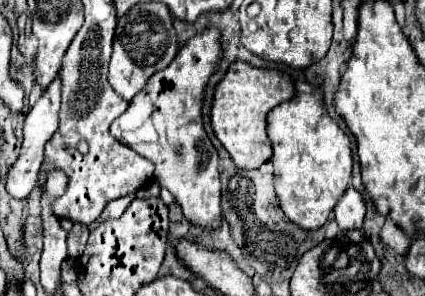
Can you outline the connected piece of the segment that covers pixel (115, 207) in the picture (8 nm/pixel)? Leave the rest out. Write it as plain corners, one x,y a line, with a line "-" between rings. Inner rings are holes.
129,195
110,201
104,208
100,217
94,223
88,226
89,232
91,233
94,231
98,224
105,220
120,217
128,207
130,201
131,199
129,199

